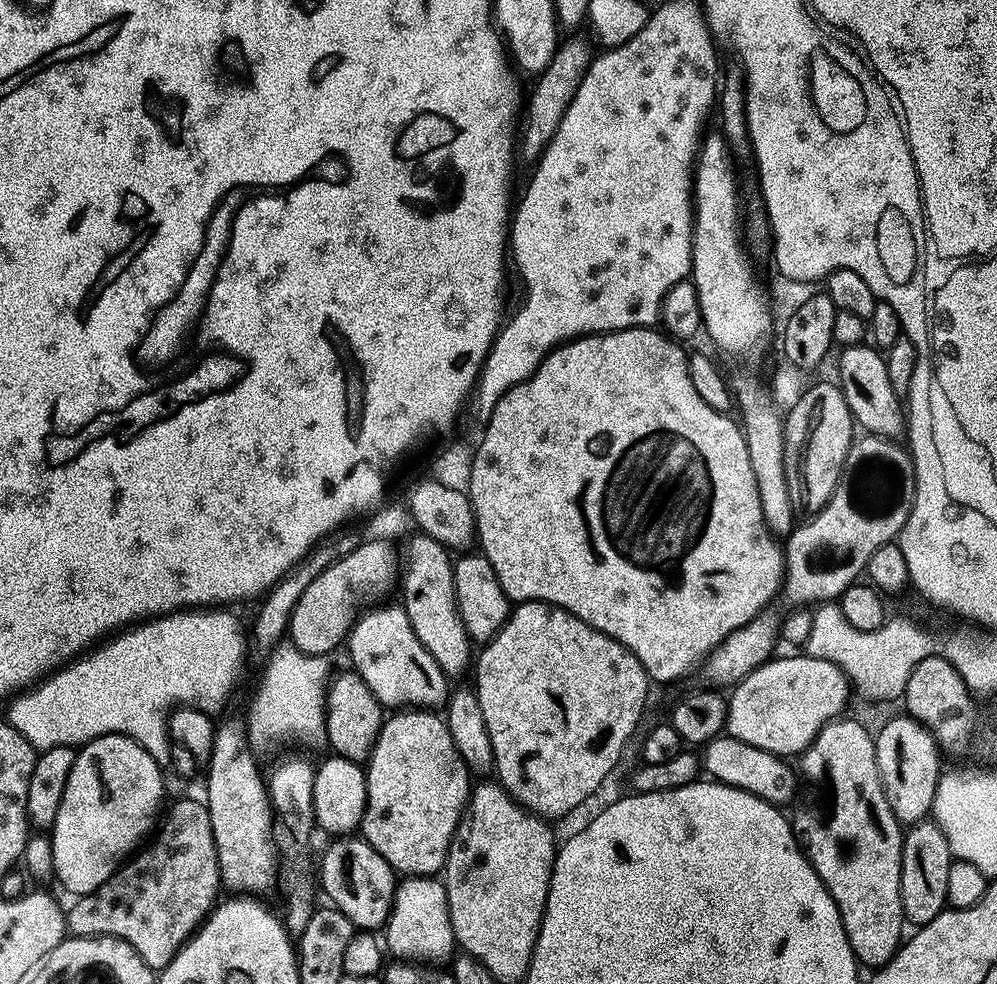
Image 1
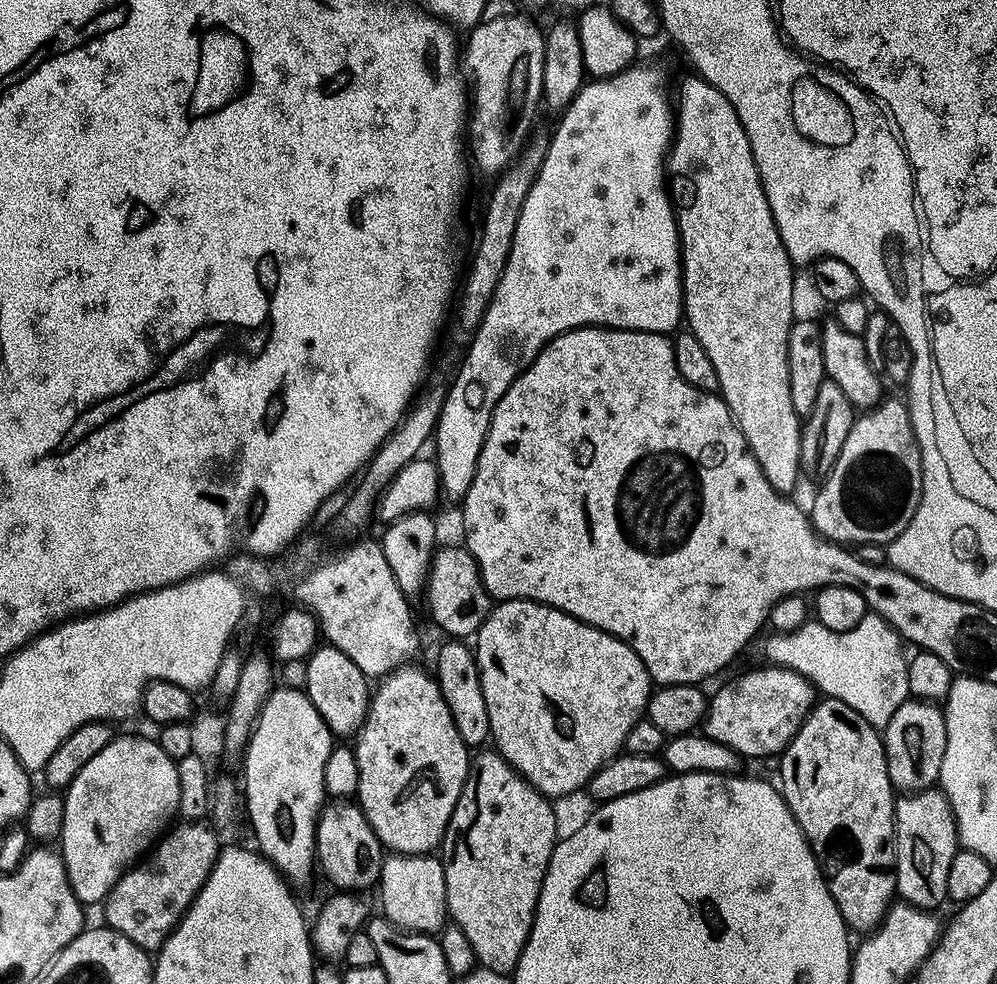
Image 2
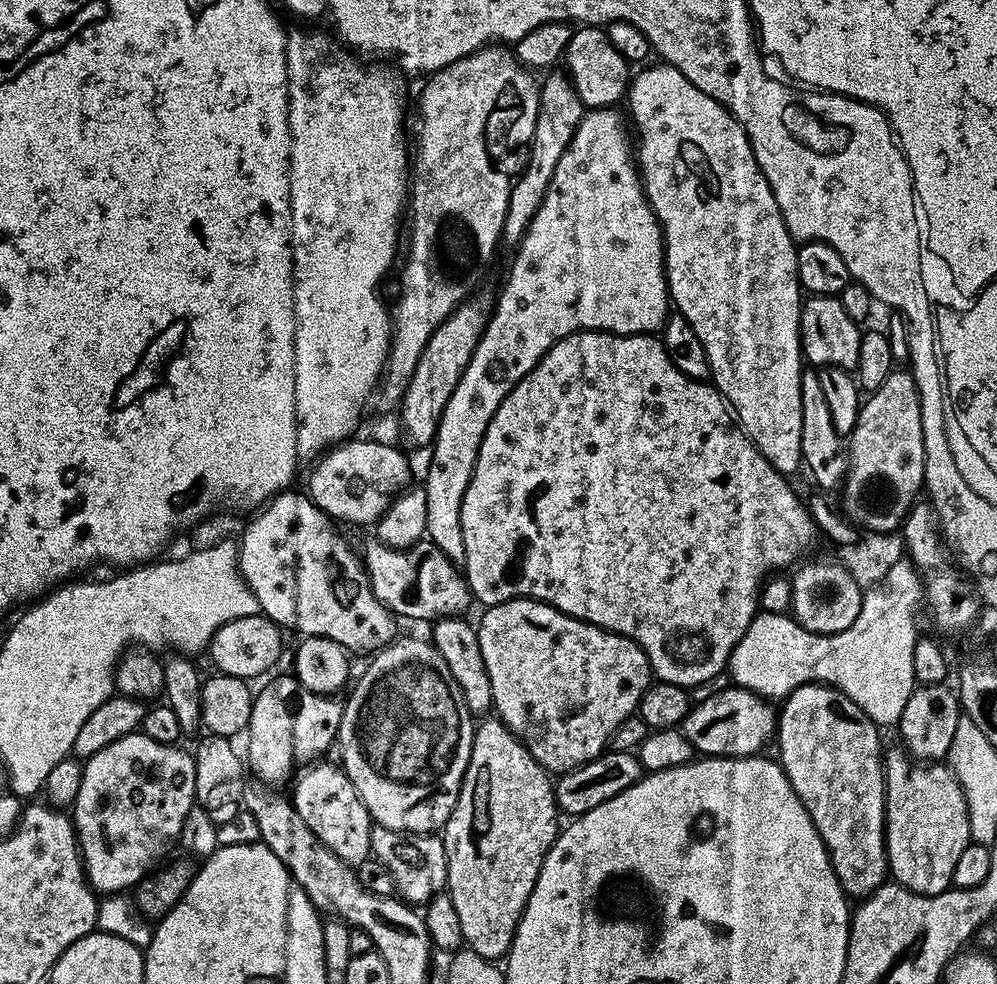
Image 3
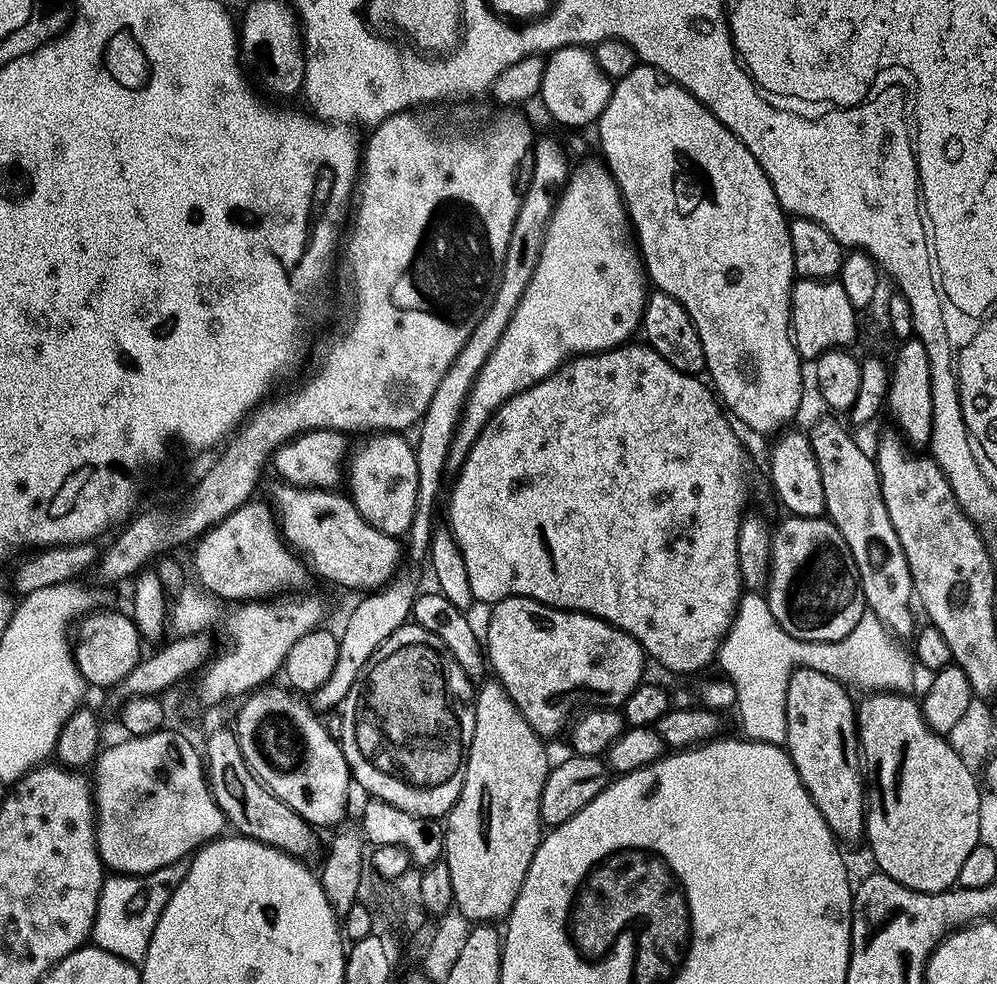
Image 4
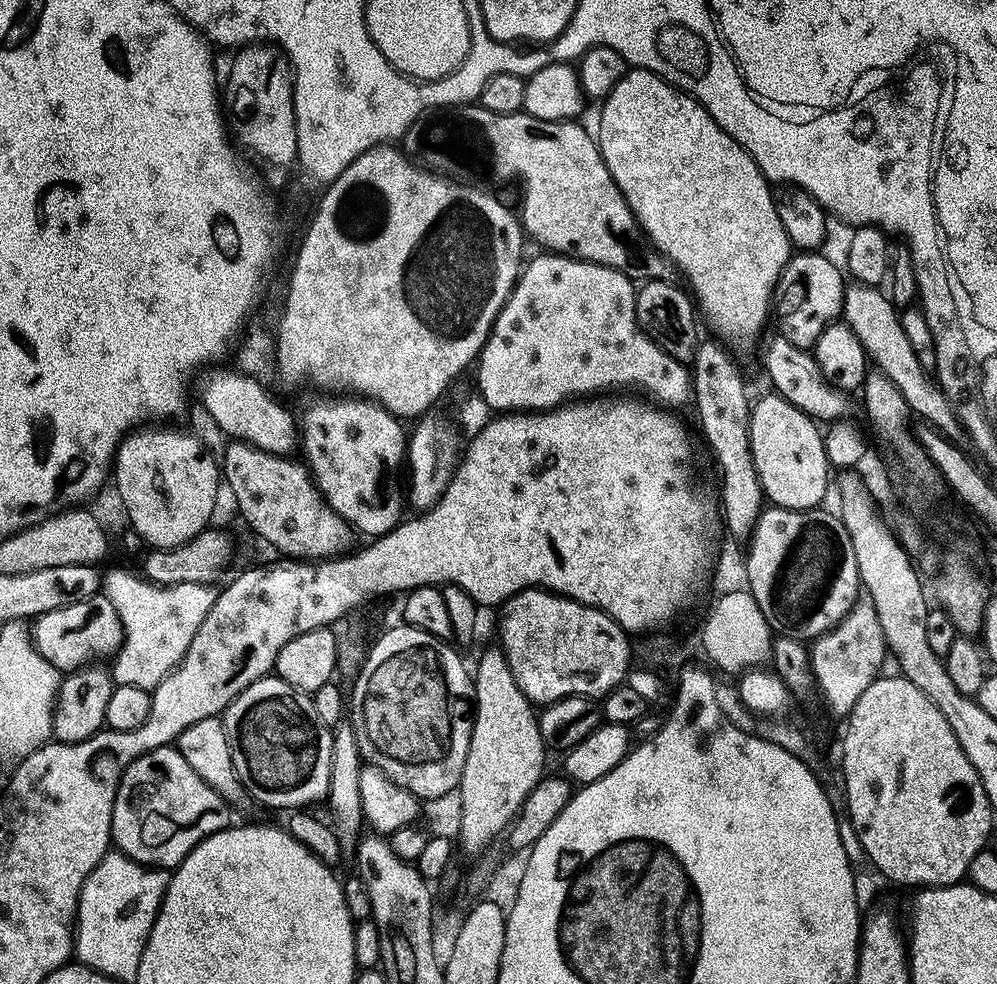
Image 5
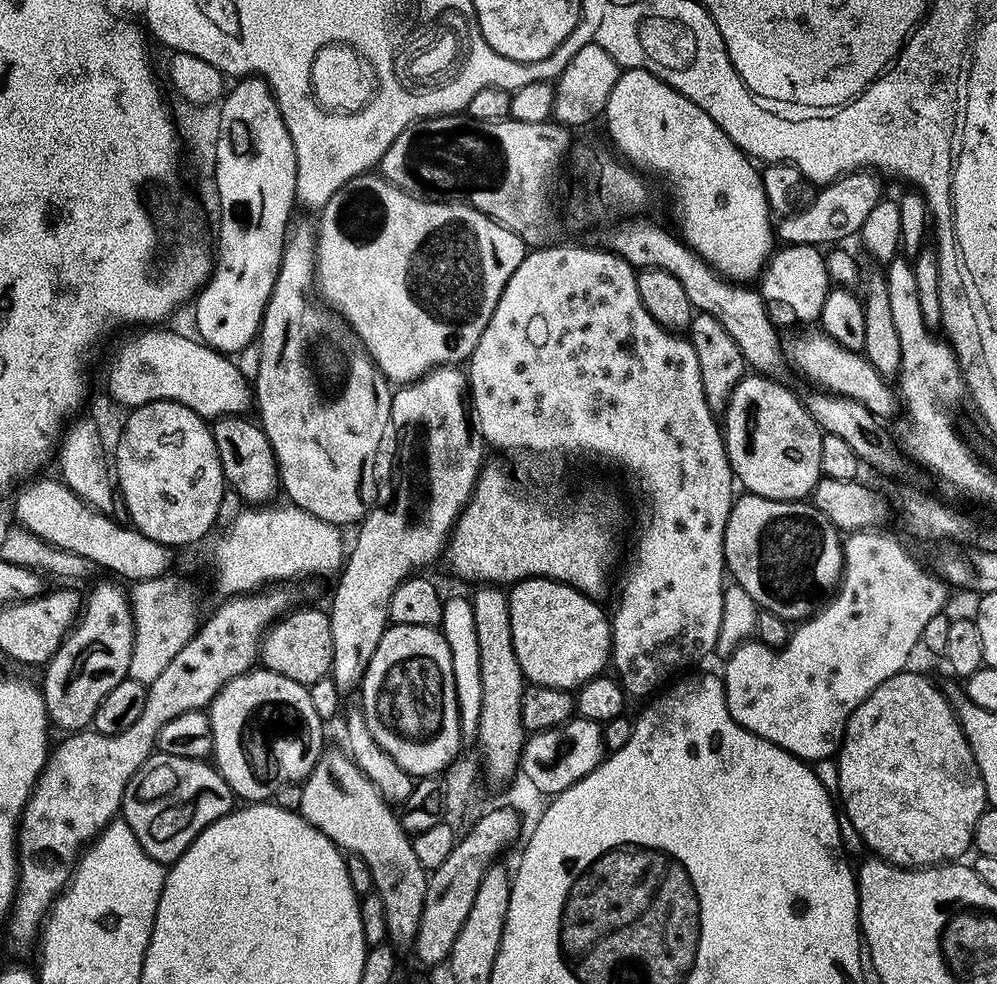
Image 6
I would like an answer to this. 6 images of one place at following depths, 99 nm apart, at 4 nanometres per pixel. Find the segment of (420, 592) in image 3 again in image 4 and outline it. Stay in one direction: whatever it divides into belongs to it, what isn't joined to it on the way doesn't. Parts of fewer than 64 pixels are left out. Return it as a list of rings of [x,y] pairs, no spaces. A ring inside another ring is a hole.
[[[277,483],[272,492],[271,503],[278,517],[280,535],[303,559],[313,573],[316,572],[324,580],[333,580],[344,588],[366,588],[364,590],[379,590],[383,588],[401,567],[401,541],[394,536],[382,534],[352,504],[347,495],[339,496],[339,491],[322,488],[296,488],[292,484]]]

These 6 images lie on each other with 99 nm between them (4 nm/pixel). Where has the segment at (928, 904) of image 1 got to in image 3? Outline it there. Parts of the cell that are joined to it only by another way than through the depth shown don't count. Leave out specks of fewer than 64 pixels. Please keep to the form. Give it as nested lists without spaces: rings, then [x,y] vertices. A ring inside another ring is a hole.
[[[903,747],[887,749],[883,757],[884,762],[884,845],[888,848],[888,870],[891,879],[900,884],[903,888],[914,890],[918,894],[933,896],[942,894],[947,888],[953,887],[952,875],[954,868],[958,863],[958,858],[966,850],[969,844],[973,843],[970,830],[970,814],[967,810],[966,794],[963,792],[962,785],[959,784],[958,778],[952,769],[944,762],[917,762]]]

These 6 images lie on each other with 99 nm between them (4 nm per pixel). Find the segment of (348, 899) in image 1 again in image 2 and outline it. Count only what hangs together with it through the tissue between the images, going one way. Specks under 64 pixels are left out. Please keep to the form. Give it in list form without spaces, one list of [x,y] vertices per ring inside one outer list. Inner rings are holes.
[[[332,803],[323,809],[316,824],[315,859],[319,871],[324,871],[333,889],[345,893],[367,893],[379,885],[386,849],[374,834],[364,812],[355,803]]]

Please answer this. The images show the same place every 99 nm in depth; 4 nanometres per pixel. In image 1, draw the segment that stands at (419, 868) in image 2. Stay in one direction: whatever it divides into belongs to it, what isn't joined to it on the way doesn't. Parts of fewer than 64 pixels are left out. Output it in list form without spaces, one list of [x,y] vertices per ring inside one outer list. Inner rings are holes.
[[[410,876],[401,879],[396,886],[392,912],[383,929],[382,940],[387,951],[396,955],[393,957],[397,961],[415,962],[420,966],[447,965],[453,959],[458,945],[450,922],[443,879],[431,876]]]

